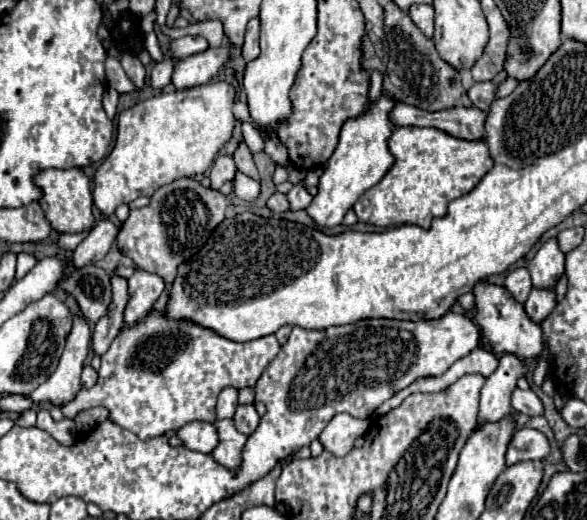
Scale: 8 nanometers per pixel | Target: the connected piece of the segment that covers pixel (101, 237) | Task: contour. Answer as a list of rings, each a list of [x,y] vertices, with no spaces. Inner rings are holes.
[[[108,218],[100,220],[90,234],[78,244],[78,248],[74,250],[74,266],[86,266],[86,264],[94,264],[96,260],[102,260],[106,256],[106,252],[110,250],[114,238],[118,234],[118,226],[112,224]]]

